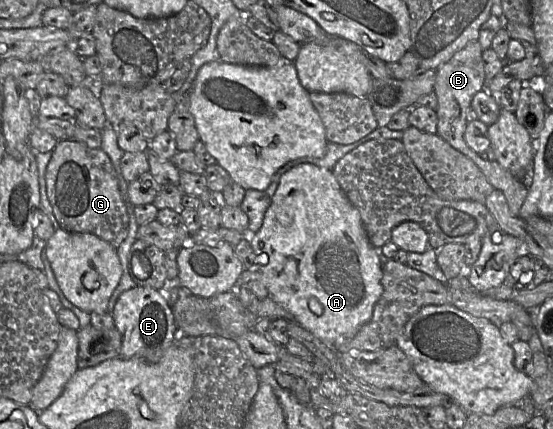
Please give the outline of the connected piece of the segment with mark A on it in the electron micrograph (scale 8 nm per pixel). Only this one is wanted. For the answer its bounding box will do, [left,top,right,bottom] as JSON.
[250,163,383,347]

